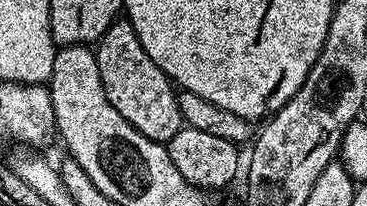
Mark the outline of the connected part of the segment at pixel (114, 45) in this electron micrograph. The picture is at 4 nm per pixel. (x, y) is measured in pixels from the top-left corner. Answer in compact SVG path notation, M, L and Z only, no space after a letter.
M119 19L108 27L108 31L104 31L96 43L96 56L108 103L112 103L112 107L116 107L116 111L120 111L126 122L140 131L140 135L169 143L184 128L174 82L160 71L160 67L156 67L156 63L152 63L152 59L148 59L148 51L144 51L129 21Z

